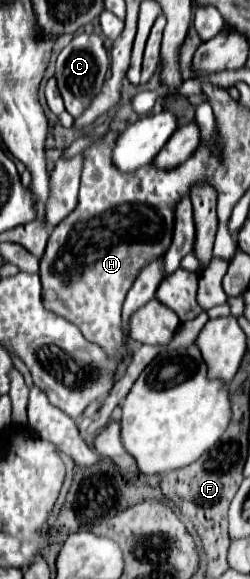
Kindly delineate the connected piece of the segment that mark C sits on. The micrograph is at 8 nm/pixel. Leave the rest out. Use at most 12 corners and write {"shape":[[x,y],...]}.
{"shape":[[94,33],[76,35],[58,55],[54,79],[76,119],[110,67]]}

